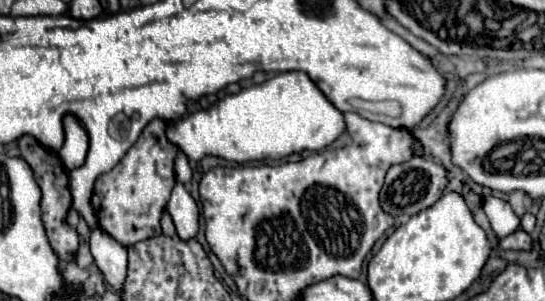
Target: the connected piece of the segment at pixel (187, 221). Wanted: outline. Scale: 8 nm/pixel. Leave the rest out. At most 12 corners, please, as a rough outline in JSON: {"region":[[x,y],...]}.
{"region":[[175,184],[167,210],[181,240],[197,234],[199,208]]}

